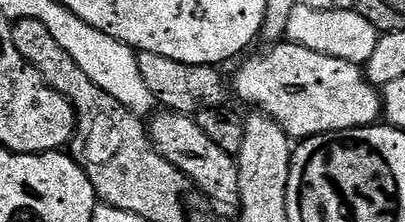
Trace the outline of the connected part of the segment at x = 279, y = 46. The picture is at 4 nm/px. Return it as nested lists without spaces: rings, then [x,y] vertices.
[[[287,41],[277,42],[275,45],[269,47],[272,47],[269,51],[264,51],[261,55],[254,56],[253,59],[245,58],[243,60],[245,63],[236,71],[236,95],[242,102],[249,103],[252,109],[259,109],[263,114],[269,115],[269,117],[288,134],[289,139],[293,141],[303,141],[315,135],[325,135],[326,133],[334,133],[335,131],[349,131],[355,127],[370,127],[381,118],[381,92],[372,86],[367,74],[362,70],[361,64],[342,61],[338,57],[326,57],[326,53],[314,53],[314,49],[306,49],[302,45]]]

